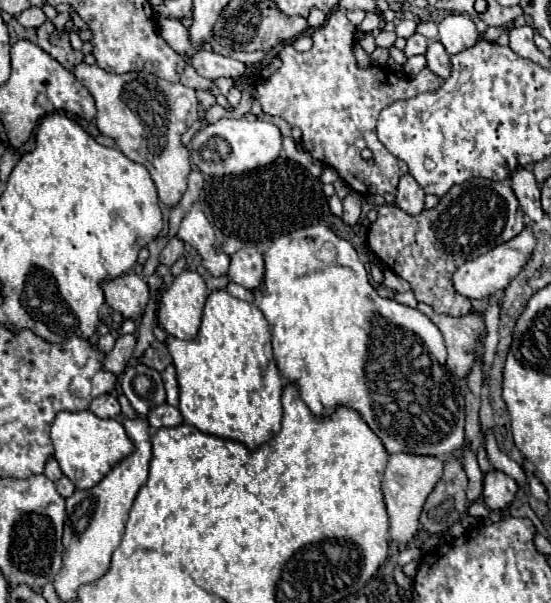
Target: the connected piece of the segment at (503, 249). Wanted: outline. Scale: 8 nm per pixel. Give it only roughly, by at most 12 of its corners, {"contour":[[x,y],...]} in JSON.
{"contour":[[527,224],[519,236],[469,260],[453,274],[471,300],[505,290],[535,248]]}

